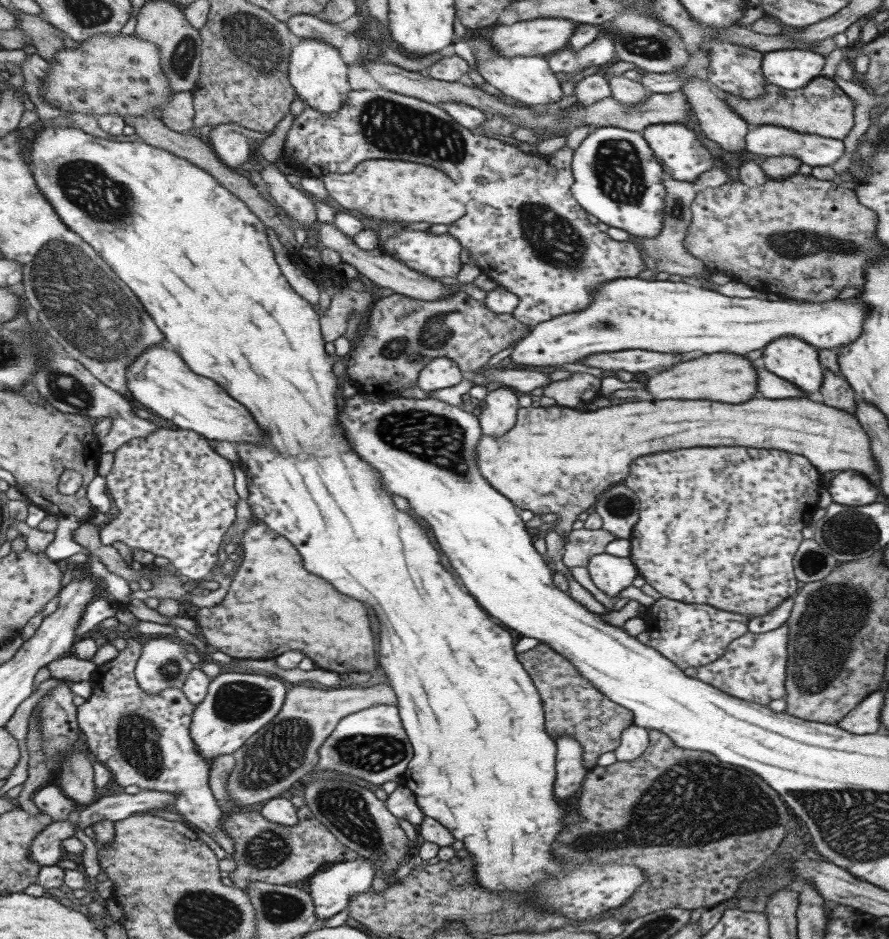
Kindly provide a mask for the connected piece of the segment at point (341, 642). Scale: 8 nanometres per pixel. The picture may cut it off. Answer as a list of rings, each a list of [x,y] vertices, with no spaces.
[[[261,521],[251,522],[245,529],[241,546],[243,559],[221,602],[211,607],[191,610],[191,616],[196,626],[199,626],[209,650],[218,650],[234,660],[274,659],[287,650],[299,650],[309,660],[313,660],[315,668],[341,674],[353,671],[370,673],[377,666],[371,622],[363,604],[347,598],[345,594],[337,594],[331,584],[305,570],[302,558],[294,546],[283,536],[269,530]]]

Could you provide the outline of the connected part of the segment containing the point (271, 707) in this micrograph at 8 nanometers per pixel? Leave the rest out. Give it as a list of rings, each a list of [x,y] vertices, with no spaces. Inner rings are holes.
[[[236,669],[219,673],[212,678],[205,698],[194,705],[189,734],[196,752],[205,761],[220,754],[232,754],[253,733],[258,732],[280,712],[286,694],[280,680],[263,672],[245,672]]]

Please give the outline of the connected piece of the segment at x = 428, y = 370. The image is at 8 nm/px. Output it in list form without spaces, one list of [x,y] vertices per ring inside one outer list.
[[[439,357],[430,360],[418,374],[417,385],[426,393],[459,384],[464,374],[450,358]]]

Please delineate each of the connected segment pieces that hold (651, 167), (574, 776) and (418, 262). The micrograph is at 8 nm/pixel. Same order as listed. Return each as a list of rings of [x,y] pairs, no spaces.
[[[617,126],[595,127],[573,150],[570,167],[573,175],[573,185],[569,187],[571,196],[586,214],[609,227],[620,228],[631,237],[655,238],[659,234],[665,210],[665,187],[661,185],[661,180],[667,174],[663,174],[660,162],[645,144],[641,131],[623,130]]]
[[[562,734],[554,740],[555,776],[553,782],[553,796],[556,801],[567,798],[579,790],[587,769],[582,763],[581,745],[571,735]]]
[[[380,221],[379,230],[375,236],[377,238],[377,249],[381,253],[395,258],[395,260],[414,271],[422,272],[427,277],[441,278],[441,276],[449,276],[455,278],[462,266],[459,263],[461,246],[451,235],[446,233],[434,236],[425,231],[423,226],[413,226],[405,222]]]

